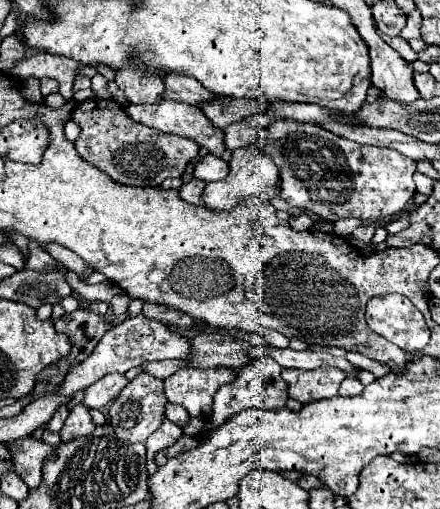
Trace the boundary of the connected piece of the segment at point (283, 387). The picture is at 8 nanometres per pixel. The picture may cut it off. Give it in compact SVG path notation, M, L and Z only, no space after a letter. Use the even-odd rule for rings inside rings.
M257 359L255 363L245 365L243 369L239 369L239 375L235 377L235 381L231 381L229 385L223 385L217 393L215 393L215 403L213 403L213 413L211 417L205 421L201 435L207 435L209 431L217 429L217 425L223 425L223 421L229 421L229 417L237 415L239 411L245 409L273 409L273 407L285 407L289 395L287 395L289 385L281 379L281 367L273 361L273 359Z

